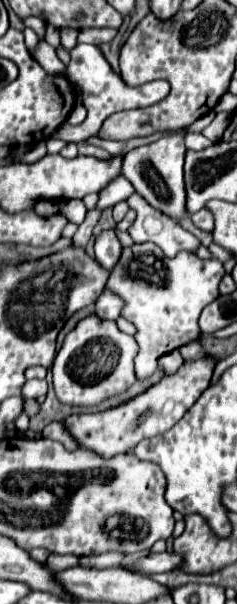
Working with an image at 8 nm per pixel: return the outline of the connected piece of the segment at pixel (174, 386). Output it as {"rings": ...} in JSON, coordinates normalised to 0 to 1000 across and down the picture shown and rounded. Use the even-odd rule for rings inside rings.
{"rings":[[[895,589],[861,596],[776,599],[743,619],[692,623],[658,639],[641,639],[633,646],[616,646],[608,652],[574,656],[532,669],[414,685],[312,685],[287,689],[270,699],[346,742],[380,742],[439,758],[532,752],[591,728],[667,722],[709,709],[726,709],[776,689],[776,682],[835,662],[835,656],[886,639],[903,606],[911,606],[911,593]]]}

